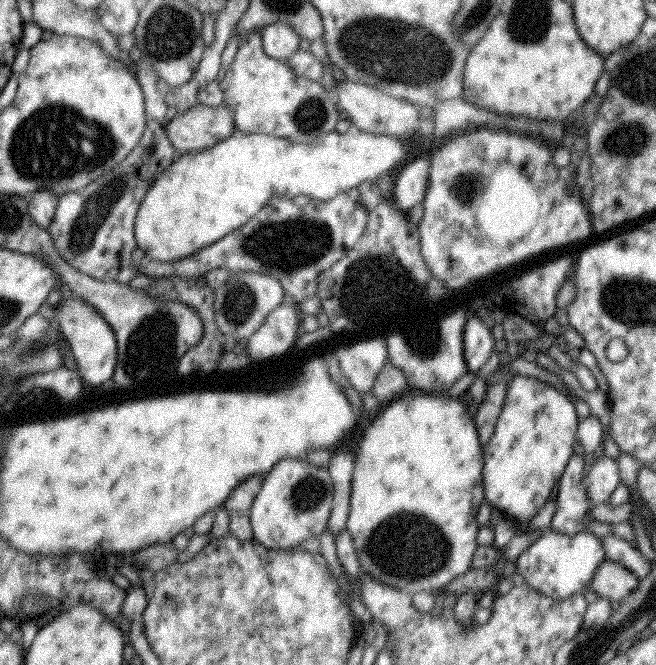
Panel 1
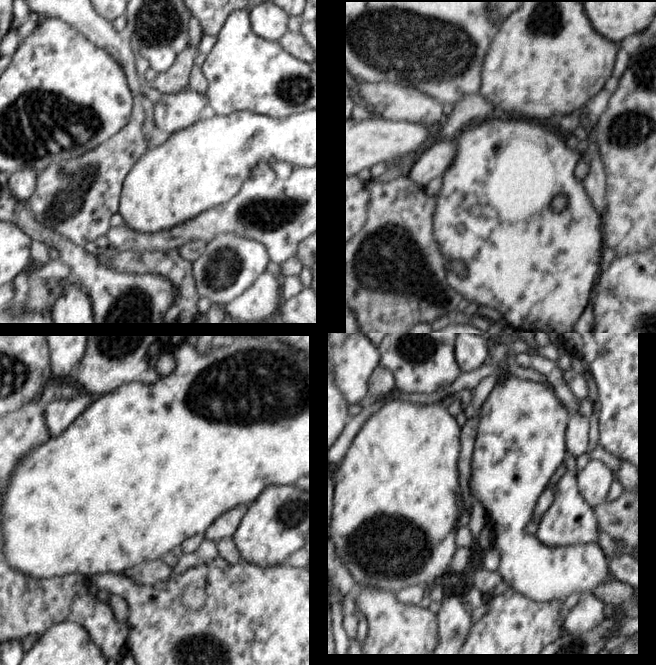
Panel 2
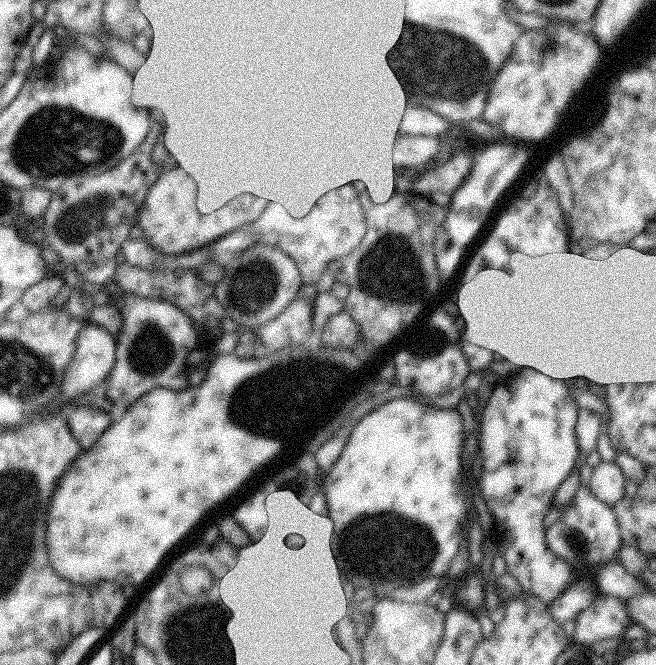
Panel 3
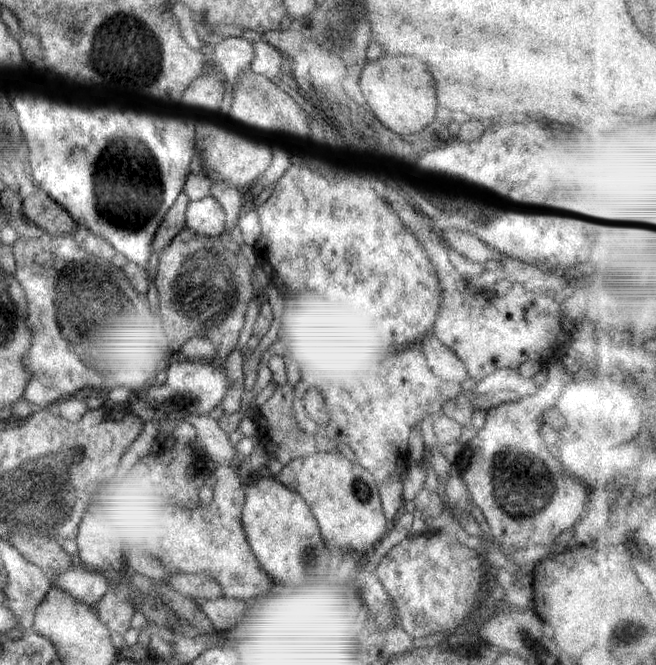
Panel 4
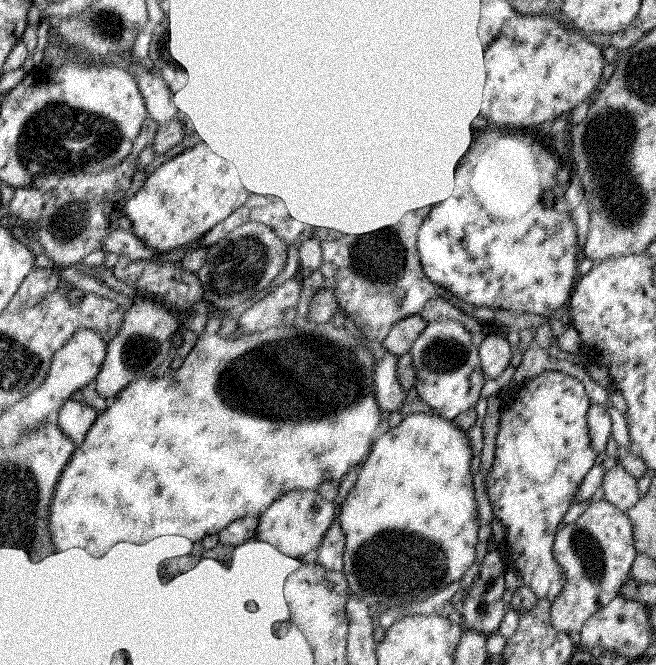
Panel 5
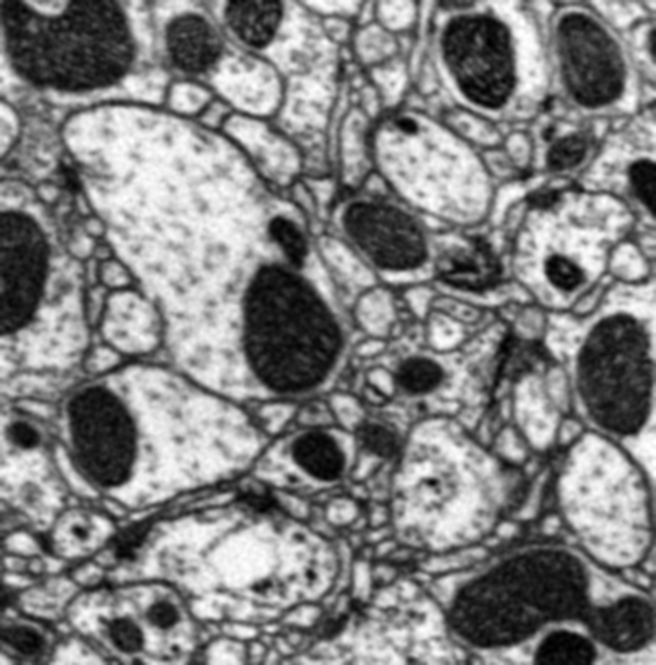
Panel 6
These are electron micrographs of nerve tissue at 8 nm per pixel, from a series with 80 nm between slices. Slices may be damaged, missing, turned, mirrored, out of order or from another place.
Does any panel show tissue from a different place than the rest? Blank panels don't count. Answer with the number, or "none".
4

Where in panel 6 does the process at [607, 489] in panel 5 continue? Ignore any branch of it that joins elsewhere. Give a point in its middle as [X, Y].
[223, 656]

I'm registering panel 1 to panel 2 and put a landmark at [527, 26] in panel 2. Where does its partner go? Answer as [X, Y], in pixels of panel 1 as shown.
[512, 33]

